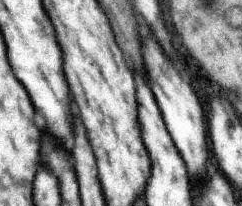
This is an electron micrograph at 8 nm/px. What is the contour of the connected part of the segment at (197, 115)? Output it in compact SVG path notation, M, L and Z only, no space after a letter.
M142 33L142 57L144 71L147 71L147 83L152 83L152 95L156 105L163 117L166 131L170 134L171 140L182 156L183 162L187 166L187 174L190 176L191 183L199 182L200 177L204 177L206 171L206 159L208 159L208 143L206 143L206 123L204 123L204 113L200 109L200 103L190 89L186 81L180 79L176 73L172 61L168 55L164 55L161 45L158 45L156 39L150 34Z

